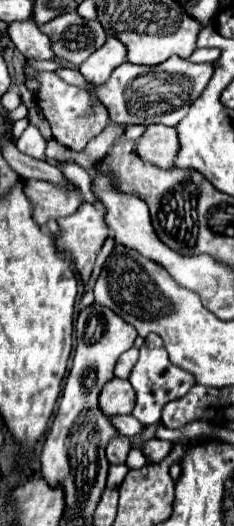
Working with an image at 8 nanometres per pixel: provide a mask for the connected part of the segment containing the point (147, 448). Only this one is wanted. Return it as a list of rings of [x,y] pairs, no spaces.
[[[151,438],[151,440],[143,442],[139,448],[143,450],[143,454],[145,454],[151,462],[161,462],[161,460],[165,460],[165,458],[169,456],[173,444],[171,444],[171,442],[165,442],[165,440]]]

